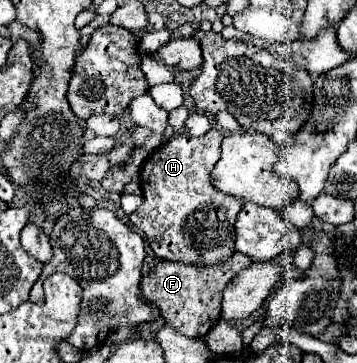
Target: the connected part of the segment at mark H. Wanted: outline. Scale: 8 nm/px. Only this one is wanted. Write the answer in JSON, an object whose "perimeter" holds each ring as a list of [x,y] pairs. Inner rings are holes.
{"perimeter":[[[208,130],[200,138],[176,136],[156,148],[140,172],[142,204],[128,218],[150,242],[158,260],[182,264],[214,266],[234,254],[234,224],[244,200],[218,192],[212,186],[210,172],[220,158],[220,130]]]}

